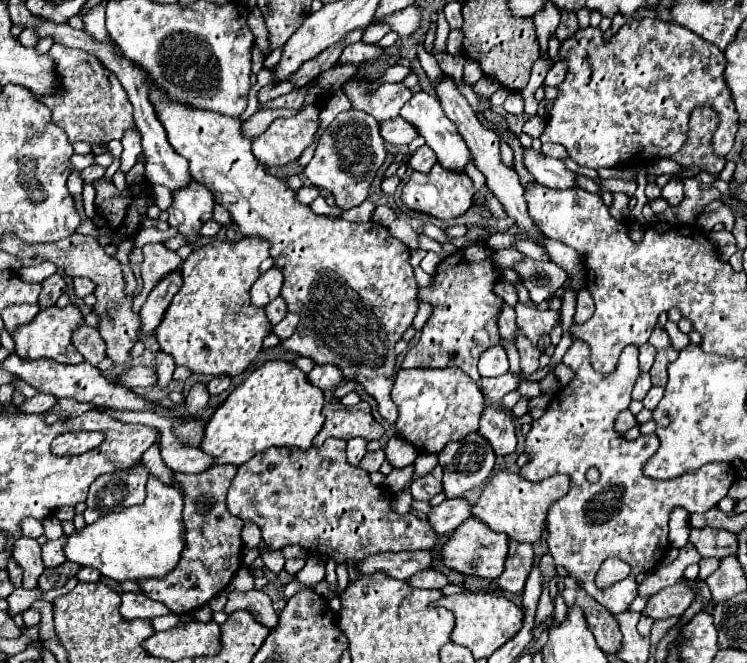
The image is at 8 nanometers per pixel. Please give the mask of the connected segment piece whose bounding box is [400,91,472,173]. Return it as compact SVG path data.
M424 91L414 93L414 97L400 109L400 117L416 127L416 131L426 139L426 145L436 153L436 159L444 169L450 169L456 173L466 171L466 165L470 163L472 153L470 153L466 141L460 137L456 125L452 125L452 121L440 109L440 101L436 97L424 93Z

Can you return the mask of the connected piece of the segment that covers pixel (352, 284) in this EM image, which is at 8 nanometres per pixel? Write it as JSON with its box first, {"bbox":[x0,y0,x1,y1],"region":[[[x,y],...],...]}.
{"bbox":[152,87,418,425],"region":[[[152,87],[152,105],[164,123],[170,145],[178,155],[188,159],[192,177],[214,193],[214,201],[230,211],[234,223],[244,235],[260,237],[270,243],[274,267],[284,275],[280,297],[284,297],[288,311],[300,315],[296,333],[280,345],[288,351],[310,357],[316,363],[336,365],[344,379],[356,381],[370,397],[376,399],[380,415],[390,425],[394,425],[398,419],[398,407],[390,399],[390,391],[396,379],[394,345],[412,325],[412,319],[418,311],[418,283],[408,261],[410,249],[394,239],[380,223],[350,223],[344,219],[328,219],[324,215],[316,215],[308,205],[302,205],[296,199],[296,191],[292,191],[284,179],[268,175],[264,165],[256,161],[250,149],[252,141],[242,135],[242,123],[236,117],[172,103],[156,87]]]}

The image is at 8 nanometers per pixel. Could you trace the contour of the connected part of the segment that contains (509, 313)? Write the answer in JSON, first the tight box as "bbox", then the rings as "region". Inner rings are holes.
{"bbox":[498,303,516,341],"region":[[[502,303],[500,307],[500,315],[498,315],[498,329],[500,329],[500,335],[508,341],[512,341],[514,337],[514,331],[516,331],[516,313],[510,305]]]}

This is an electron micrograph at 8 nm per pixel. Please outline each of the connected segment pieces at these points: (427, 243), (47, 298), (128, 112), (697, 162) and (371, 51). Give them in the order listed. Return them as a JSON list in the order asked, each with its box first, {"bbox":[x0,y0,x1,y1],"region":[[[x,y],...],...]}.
[{"bbox":[418,235,451,260],"region":[[[419,235],[418,241],[419,241],[419,247],[421,249],[426,250],[426,251],[432,250],[432,251],[438,253],[441,260],[444,260],[445,258],[447,258],[448,256],[451,255],[451,253],[444,253],[442,251],[441,244],[426,235]]]},{"bbox":[38,273,66,309],"region":[[[56,273],[52,277],[48,277],[46,281],[42,281],[42,291],[38,295],[38,305],[44,309],[44,307],[52,307],[58,297],[66,291],[66,281]]]},{"bbox":[40,43,134,145],"region":[[[60,43],[52,45],[50,57],[54,57],[56,61],[62,93],[40,97],[40,101],[50,107],[52,121],[66,131],[70,143],[86,141],[90,145],[106,145],[112,139],[122,139],[124,131],[128,127],[134,127],[132,105],[128,101],[128,95],[124,93],[124,87],[116,77],[112,77],[112,73],[108,73],[108,69],[104,69],[100,61],[96,61],[96,57]]]},{"bbox":[670,105,726,173],"region":[[[708,105],[696,107],[690,115],[684,147],[670,158],[682,166],[697,166],[708,173],[720,173],[726,159],[716,155],[712,148],[712,137],[718,123],[716,111],[712,111]]]},{"bbox":[342,43,382,65],"region":[[[356,43],[356,45],[350,45],[348,49],[344,49],[342,53],[342,61],[344,63],[352,63],[352,65],[362,65],[362,63],[368,63],[376,57],[382,55],[382,49],[374,47],[374,45],[368,45],[368,43]]]}]

